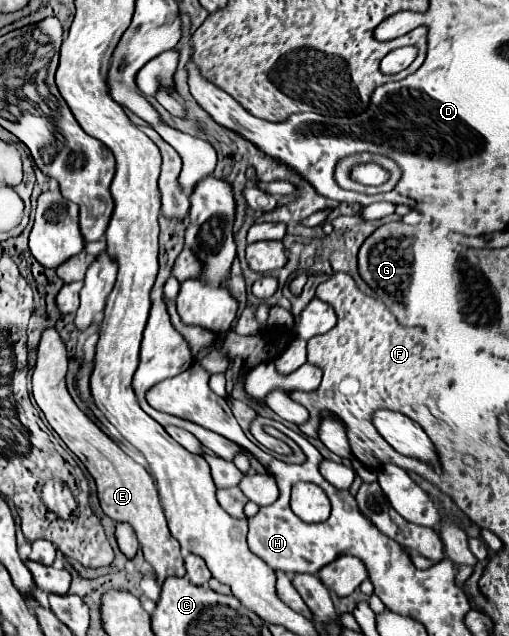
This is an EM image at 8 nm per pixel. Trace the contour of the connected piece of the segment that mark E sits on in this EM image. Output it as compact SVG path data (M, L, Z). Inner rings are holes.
M49 327L41 335L39 351L37 351L37 365L33 371L33 395L39 405L39 409L45 413L49 425L53 431L63 439L63 443L81 459L81 463L87 467L91 477L97 483L99 491L99 503L105 515L109 515L115 521L127 521L133 525L145 561L153 567L157 575L157 583L163 585L167 577L183 577L185 575L184 559L179 553L177 539L169 533L167 519L157 495L157 487L151 479L151 475L135 463L129 455L125 455L97 425L91 421L71 399L67 385L65 385L65 373L67 373L67 349L65 343L55 327Z

